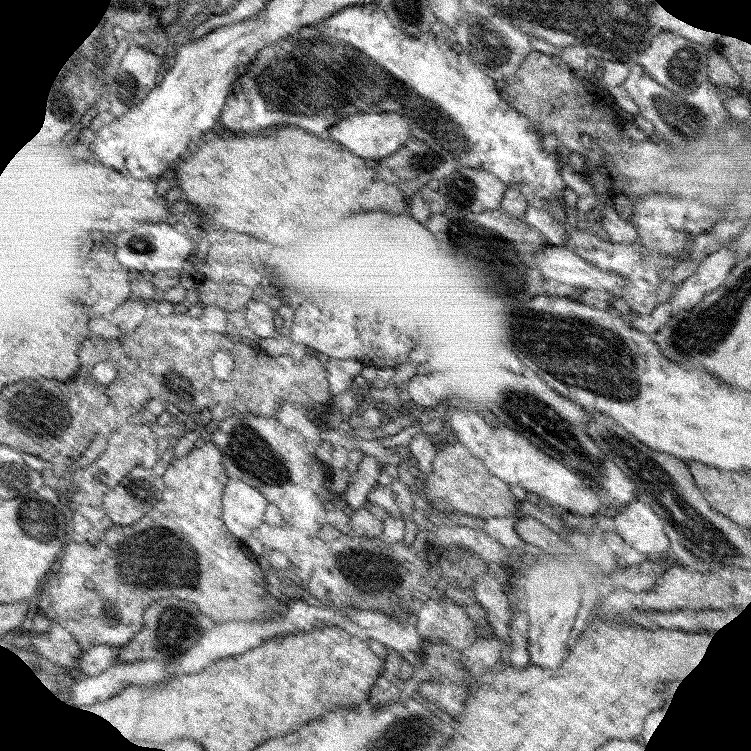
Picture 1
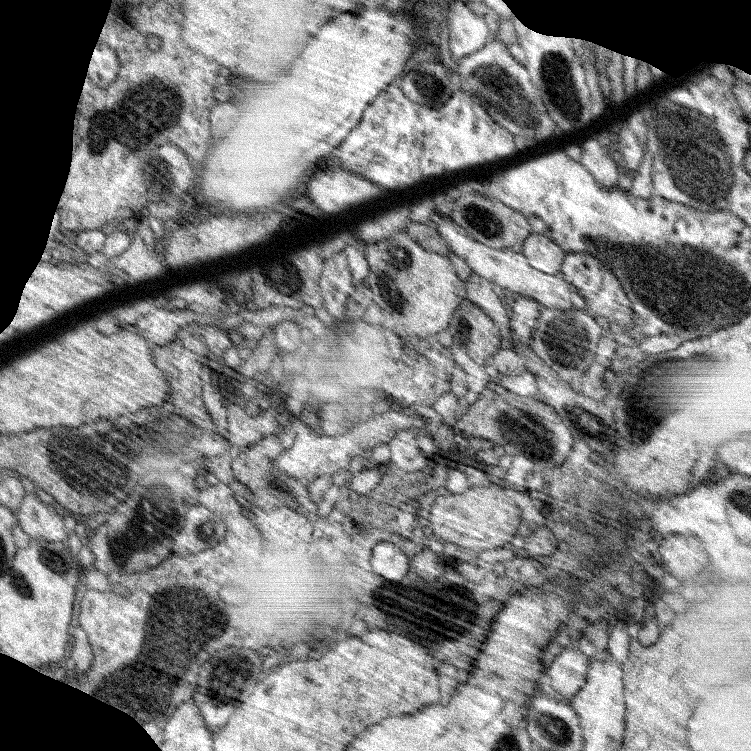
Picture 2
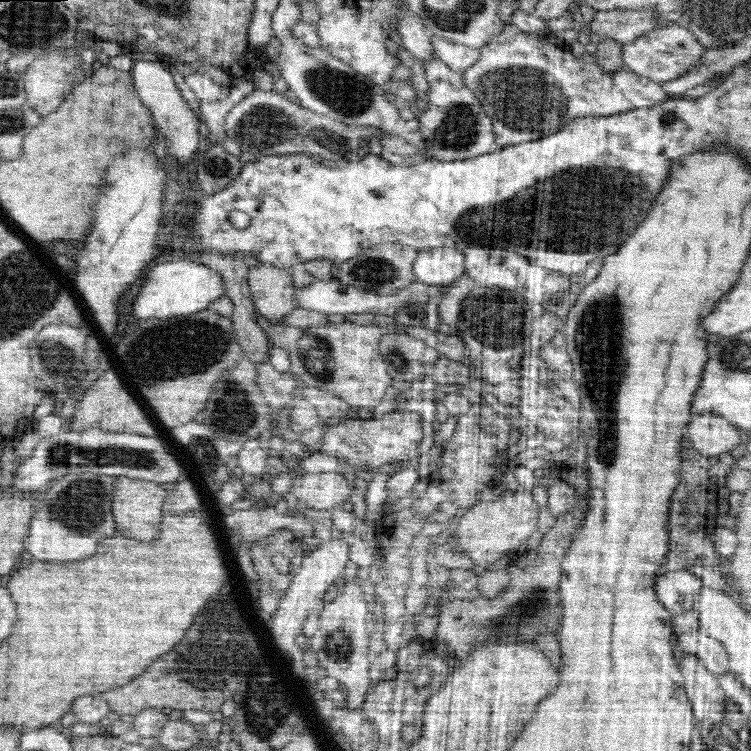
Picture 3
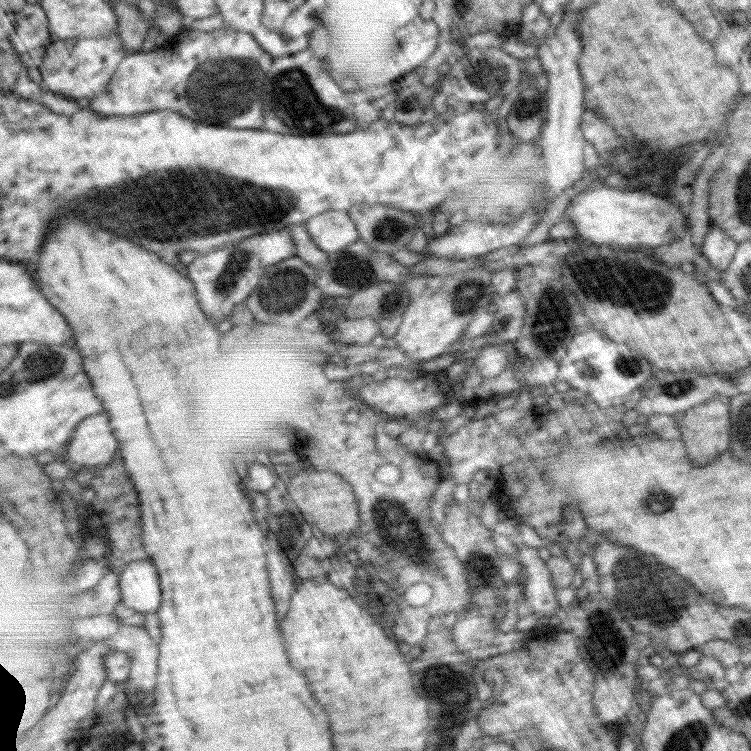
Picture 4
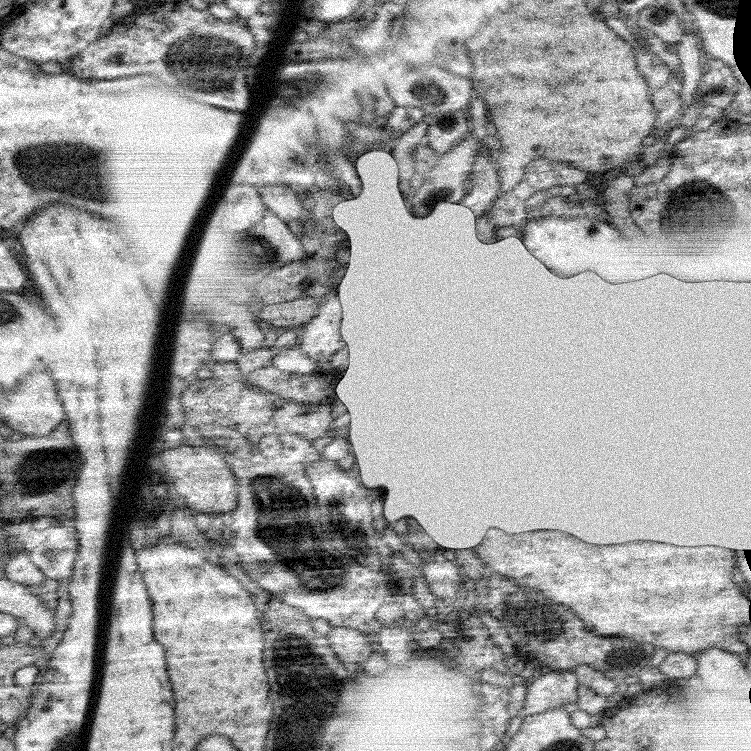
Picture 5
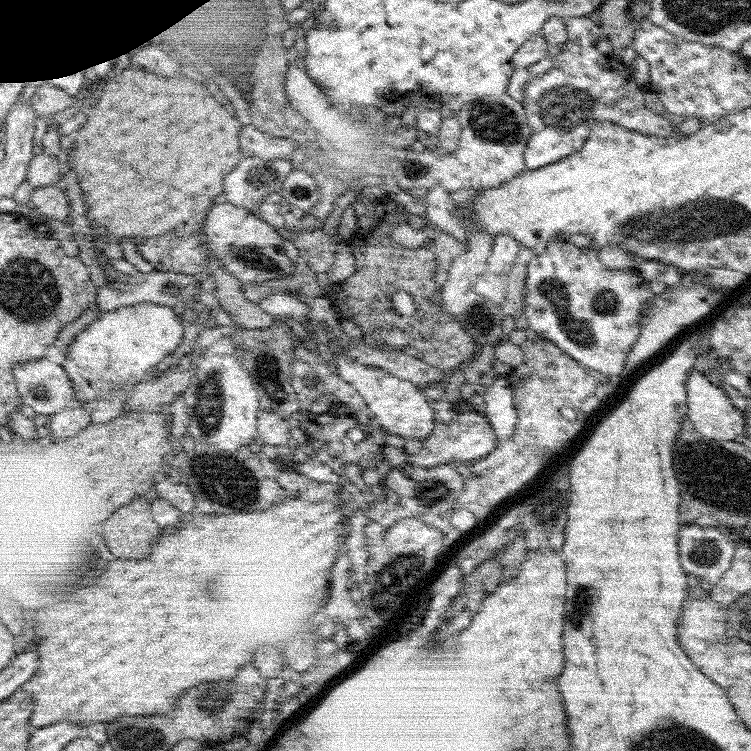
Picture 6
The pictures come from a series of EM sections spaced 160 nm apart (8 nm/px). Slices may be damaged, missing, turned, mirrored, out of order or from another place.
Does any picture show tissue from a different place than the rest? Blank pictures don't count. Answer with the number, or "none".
none

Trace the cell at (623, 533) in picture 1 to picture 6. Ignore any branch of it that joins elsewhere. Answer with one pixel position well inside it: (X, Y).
(713, 414)

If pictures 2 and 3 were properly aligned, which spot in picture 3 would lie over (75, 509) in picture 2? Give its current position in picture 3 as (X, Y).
(206, 705)

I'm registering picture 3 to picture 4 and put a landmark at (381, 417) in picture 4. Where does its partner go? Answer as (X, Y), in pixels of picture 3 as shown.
(420, 457)

